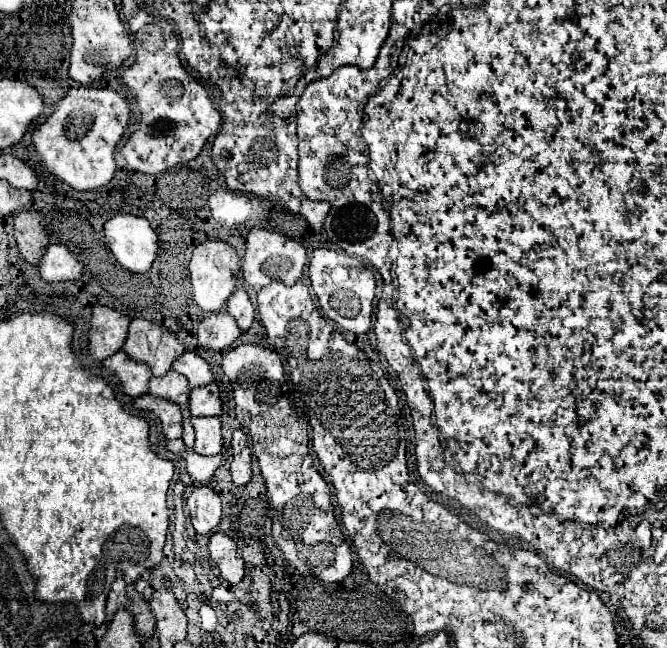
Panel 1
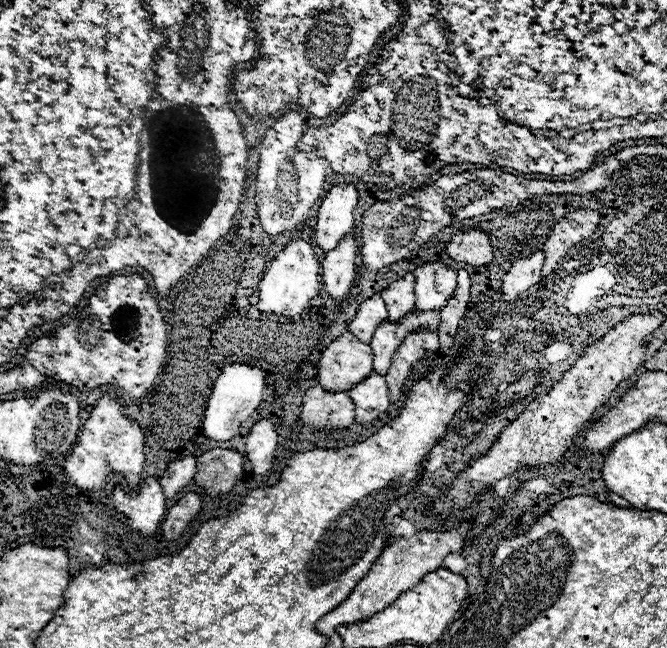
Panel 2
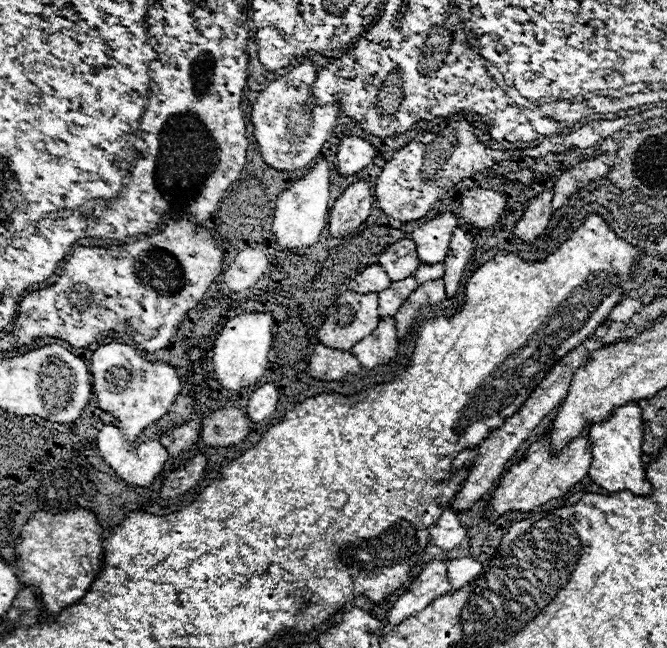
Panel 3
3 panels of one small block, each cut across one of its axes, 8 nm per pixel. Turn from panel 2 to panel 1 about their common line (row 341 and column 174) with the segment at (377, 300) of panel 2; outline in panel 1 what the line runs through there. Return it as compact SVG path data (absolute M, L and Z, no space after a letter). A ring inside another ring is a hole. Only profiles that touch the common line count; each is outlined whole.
M192 352L182 354L182 358L176 358L172 370L180 372L182 376L186 376L190 388L198 388L198 386L210 384L214 380L212 372L210 372L210 366L206 364L206 360L202 360L200 356L196 356Z

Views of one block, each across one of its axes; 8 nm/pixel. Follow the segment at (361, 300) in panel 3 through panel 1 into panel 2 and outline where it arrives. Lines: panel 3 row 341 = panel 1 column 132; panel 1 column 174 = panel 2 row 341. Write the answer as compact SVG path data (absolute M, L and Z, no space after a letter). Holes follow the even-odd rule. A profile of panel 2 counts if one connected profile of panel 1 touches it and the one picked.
M346 332L320 358L318 384L328 392L348 392L372 372L372 348Z

